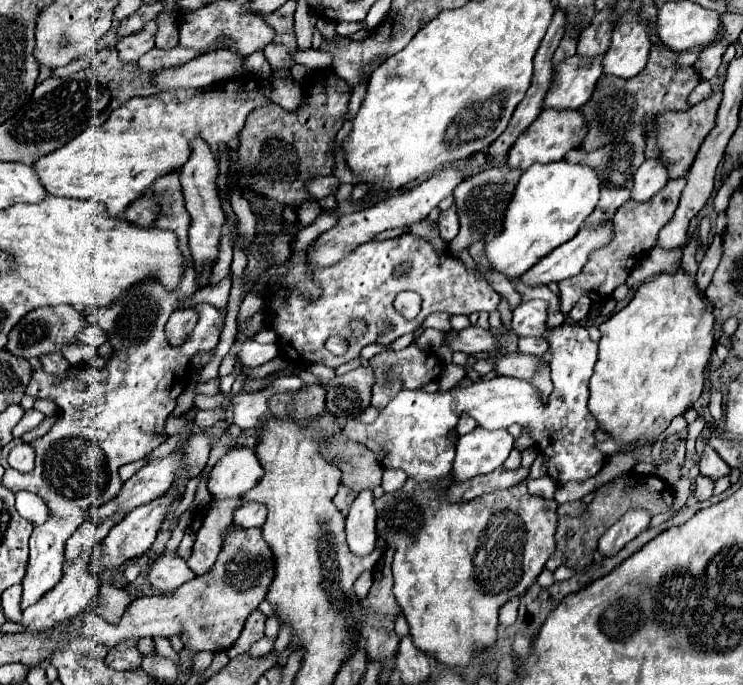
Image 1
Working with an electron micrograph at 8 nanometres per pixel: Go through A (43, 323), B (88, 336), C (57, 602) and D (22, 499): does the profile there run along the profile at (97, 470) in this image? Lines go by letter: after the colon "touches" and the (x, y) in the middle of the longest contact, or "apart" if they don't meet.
A: touches (86, 317)
B: touches (103, 329)
C: touches (49, 588)
D: touches (41, 499)

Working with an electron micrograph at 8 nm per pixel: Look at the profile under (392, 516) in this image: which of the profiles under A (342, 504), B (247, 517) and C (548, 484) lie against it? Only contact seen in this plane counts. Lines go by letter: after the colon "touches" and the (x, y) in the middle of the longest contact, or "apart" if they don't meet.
A: apart
B: apart
C: touches (536, 494)

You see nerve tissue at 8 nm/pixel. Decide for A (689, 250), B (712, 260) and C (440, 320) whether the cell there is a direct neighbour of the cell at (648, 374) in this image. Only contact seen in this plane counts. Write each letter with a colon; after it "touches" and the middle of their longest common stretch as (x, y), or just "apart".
A: touches (685, 270)
B: touches (698, 285)
C: apart

